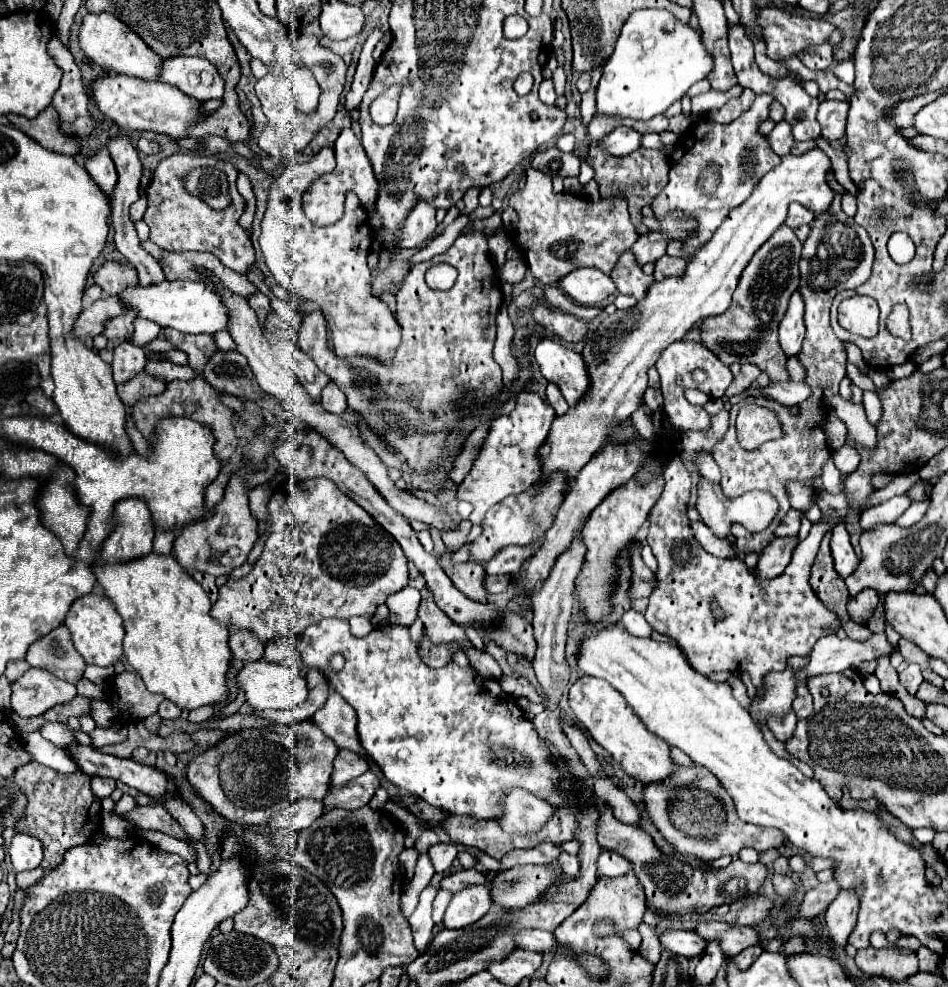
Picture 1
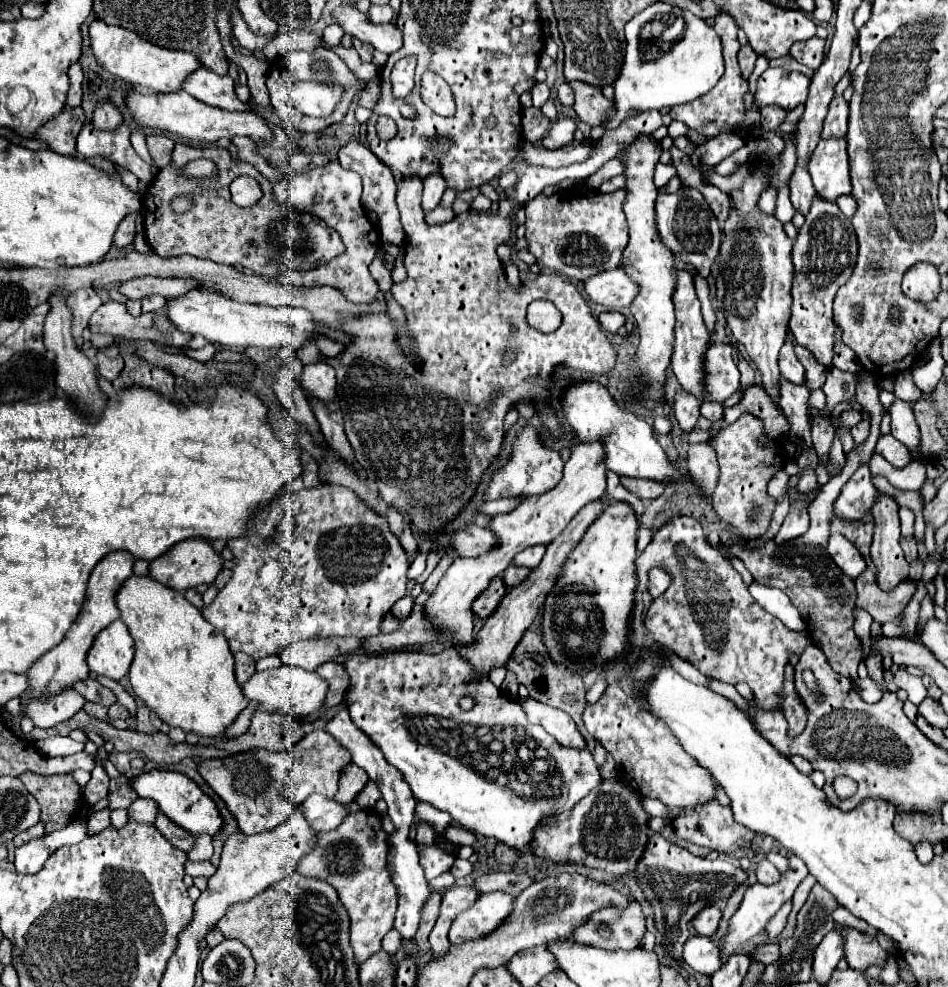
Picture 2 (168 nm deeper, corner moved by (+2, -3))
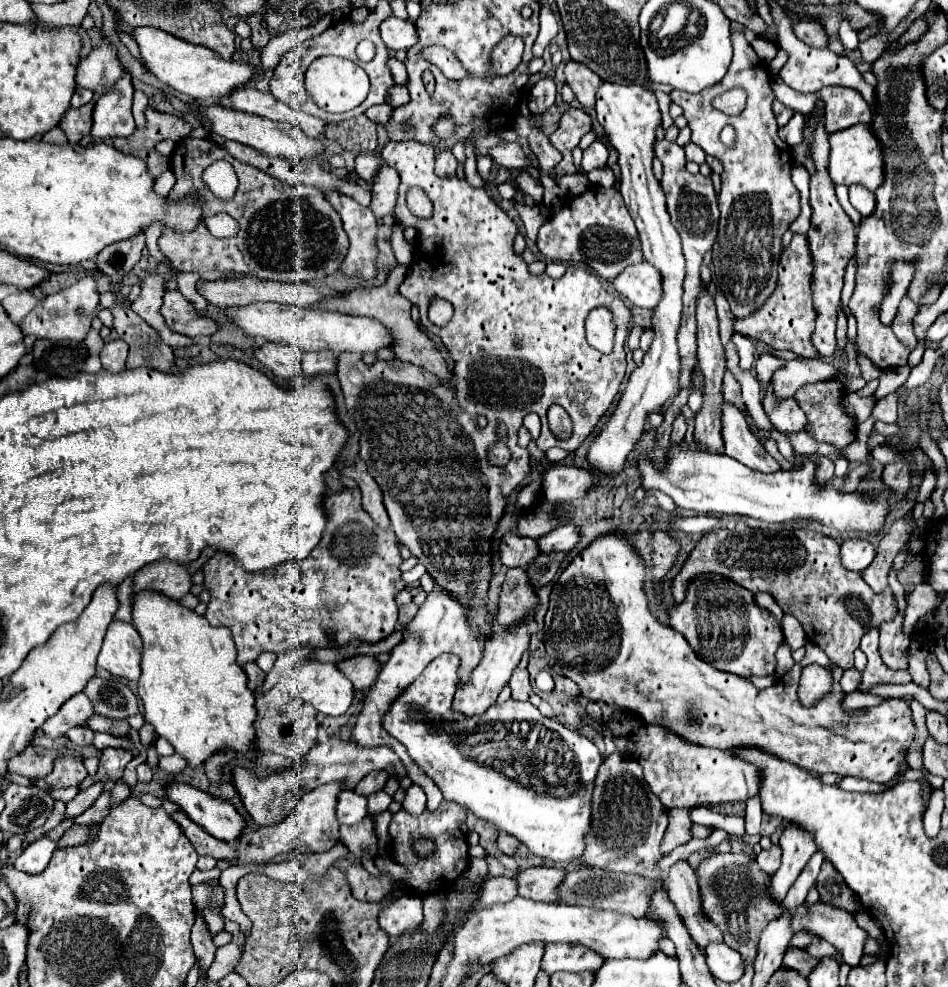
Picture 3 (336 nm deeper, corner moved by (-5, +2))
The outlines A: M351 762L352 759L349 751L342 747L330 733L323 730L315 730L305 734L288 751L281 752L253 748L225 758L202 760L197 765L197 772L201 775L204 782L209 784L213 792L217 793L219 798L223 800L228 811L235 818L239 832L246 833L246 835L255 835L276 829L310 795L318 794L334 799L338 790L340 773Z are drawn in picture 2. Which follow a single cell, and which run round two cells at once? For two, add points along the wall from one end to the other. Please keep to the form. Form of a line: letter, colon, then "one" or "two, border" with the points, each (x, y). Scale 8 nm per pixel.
A: one

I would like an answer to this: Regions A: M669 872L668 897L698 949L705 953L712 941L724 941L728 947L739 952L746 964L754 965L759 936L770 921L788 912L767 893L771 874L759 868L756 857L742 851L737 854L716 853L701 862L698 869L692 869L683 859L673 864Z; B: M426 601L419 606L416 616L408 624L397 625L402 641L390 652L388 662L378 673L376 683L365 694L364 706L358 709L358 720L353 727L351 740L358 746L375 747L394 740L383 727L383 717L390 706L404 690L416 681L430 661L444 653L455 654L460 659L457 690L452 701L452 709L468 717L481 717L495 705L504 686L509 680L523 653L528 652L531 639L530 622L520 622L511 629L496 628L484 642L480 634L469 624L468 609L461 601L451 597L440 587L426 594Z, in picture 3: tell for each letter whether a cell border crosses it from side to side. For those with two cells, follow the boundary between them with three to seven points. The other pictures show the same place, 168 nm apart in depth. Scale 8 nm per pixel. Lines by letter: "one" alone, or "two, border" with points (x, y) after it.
A: two, border (695, 869), (702, 913), (710, 922), (717, 926), (723, 940)
B: two, border (484, 642), (482, 644), (481, 657), (471, 671), (469, 678), (457, 687)

